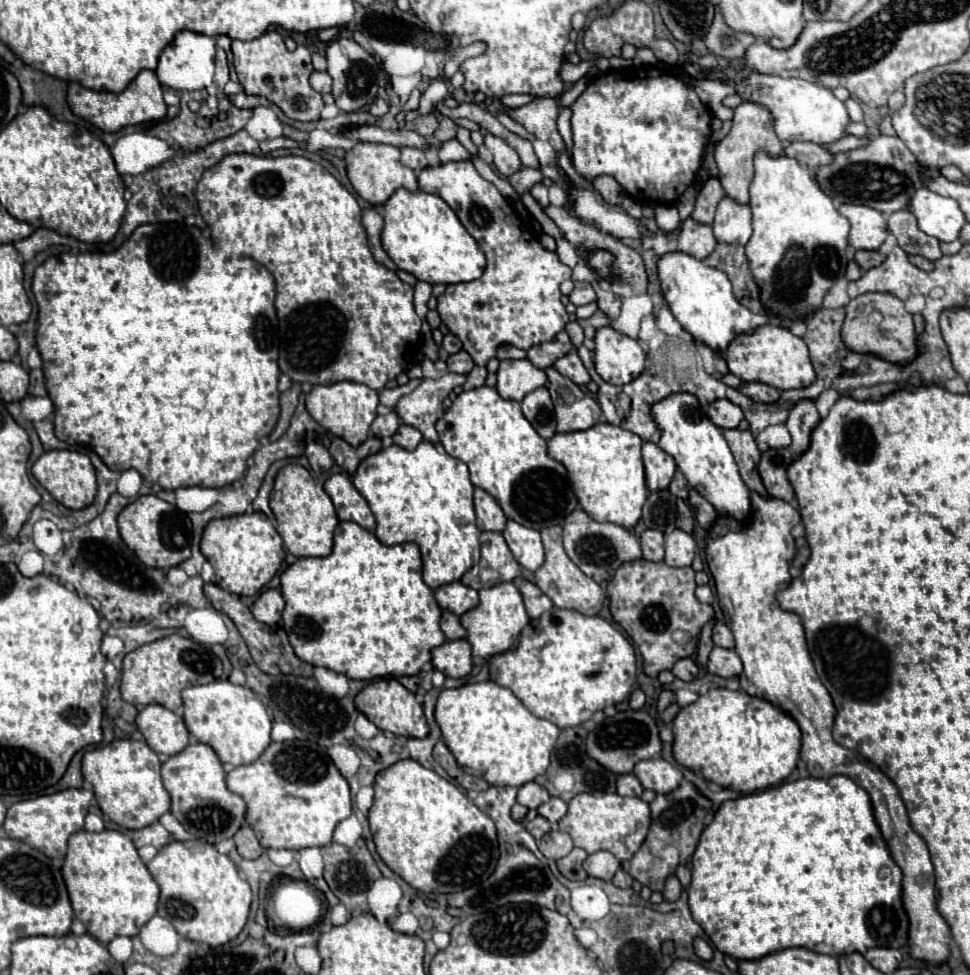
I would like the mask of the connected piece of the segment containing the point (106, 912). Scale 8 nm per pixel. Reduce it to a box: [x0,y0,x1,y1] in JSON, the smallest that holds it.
[62,830,160,944]

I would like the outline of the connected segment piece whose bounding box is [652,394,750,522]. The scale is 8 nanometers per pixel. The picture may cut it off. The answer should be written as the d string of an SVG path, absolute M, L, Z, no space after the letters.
M670 394L668 398L652 406L652 414L658 428L662 430L662 436L658 440L660 448L676 460L676 466L686 476L688 484L698 494L706 496L706 500L710 500L710 504L716 508L718 514L732 516L738 522L746 520L750 516L750 490L740 478L738 466L722 432L706 418L696 396Z

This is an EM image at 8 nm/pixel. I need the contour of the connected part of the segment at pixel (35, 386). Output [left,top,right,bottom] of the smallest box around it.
[28,370,46,396]

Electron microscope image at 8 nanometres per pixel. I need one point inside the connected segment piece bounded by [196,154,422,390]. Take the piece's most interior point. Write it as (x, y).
(341, 316)

